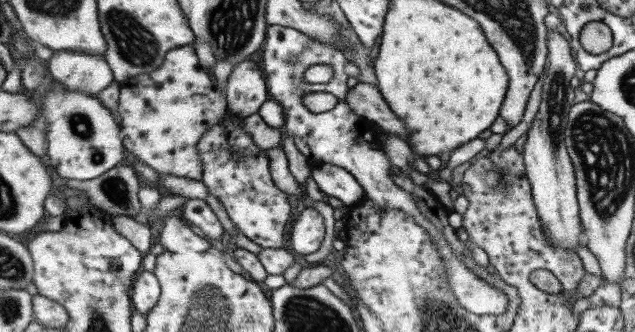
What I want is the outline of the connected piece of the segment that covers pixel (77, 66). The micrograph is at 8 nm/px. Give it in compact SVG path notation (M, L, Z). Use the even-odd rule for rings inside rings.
M54 52L47 61L47 68L51 77L61 81L65 88L92 96L97 96L115 81L108 61L103 56L87 52Z

